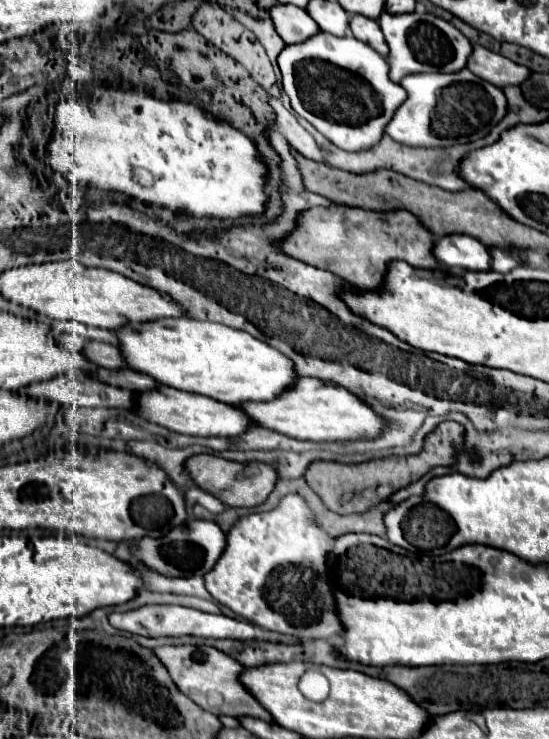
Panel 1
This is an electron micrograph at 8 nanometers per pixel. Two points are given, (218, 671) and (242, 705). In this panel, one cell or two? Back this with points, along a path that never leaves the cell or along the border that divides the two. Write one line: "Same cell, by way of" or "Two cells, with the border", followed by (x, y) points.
Same cell, by way of (226, 687)

